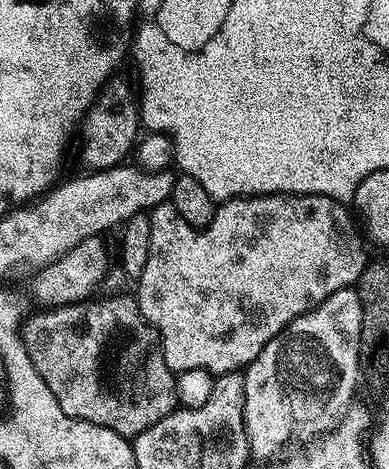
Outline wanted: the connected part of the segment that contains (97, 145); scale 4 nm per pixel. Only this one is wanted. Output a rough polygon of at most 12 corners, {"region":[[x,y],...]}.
{"region":[[108,78],[83,115],[88,171],[120,165],[141,134],[137,94]]}

